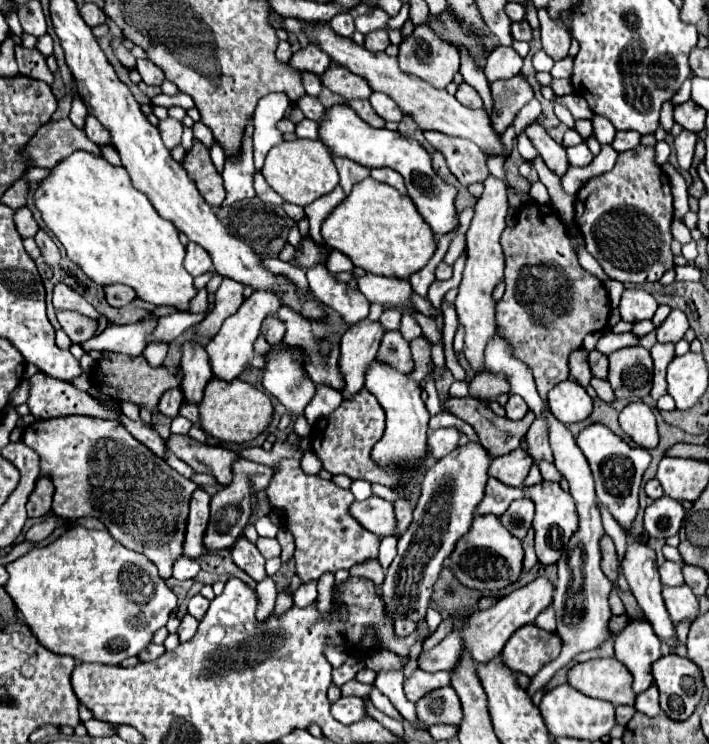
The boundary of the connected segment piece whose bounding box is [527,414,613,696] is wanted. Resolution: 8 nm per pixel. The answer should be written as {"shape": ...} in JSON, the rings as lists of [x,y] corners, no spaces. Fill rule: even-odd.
{"shape":[[[547,414],[547,424],[549,424],[549,440],[551,440],[551,448],[553,448],[555,466],[569,480],[569,486],[571,486],[569,492],[571,492],[571,496],[577,504],[579,532],[575,532],[575,536],[569,540],[569,544],[563,550],[563,556],[557,564],[559,580],[555,584],[555,594],[553,594],[553,604],[551,604],[555,614],[557,614],[557,634],[563,640],[563,650],[561,650],[557,660],[543,666],[539,670],[539,674],[531,680],[531,686],[527,690],[529,696],[533,696],[539,688],[543,688],[551,680],[551,676],[559,668],[563,668],[571,658],[575,658],[579,652],[595,650],[607,638],[611,638],[609,628],[607,628],[609,618],[611,618],[607,598],[609,598],[609,592],[611,592],[613,584],[609,582],[609,578],[599,568],[599,560],[601,560],[599,540],[605,534],[605,530],[603,530],[603,524],[601,524],[601,514],[597,510],[597,496],[595,496],[589,464],[587,464],[587,458],[579,450],[573,434],[567,430],[565,424],[561,424],[559,420],[555,420],[555,416],[549,416],[549,414]]]}

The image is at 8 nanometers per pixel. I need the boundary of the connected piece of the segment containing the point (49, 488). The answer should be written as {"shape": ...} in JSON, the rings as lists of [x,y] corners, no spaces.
{"shape":[[[39,478],[35,484],[35,490],[29,496],[27,502],[27,516],[39,518],[51,512],[51,498],[53,498],[53,484],[47,478]]]}

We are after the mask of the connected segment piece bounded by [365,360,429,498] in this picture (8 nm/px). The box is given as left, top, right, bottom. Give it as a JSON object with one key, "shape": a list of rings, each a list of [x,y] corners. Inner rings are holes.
{"shape":[[[373,360],[369,364],[369,368],[365,370],[365,388],[377,398],[379,406],[387,414],[385,434],[375,444],[371,456],[381,466],[387,466],[389,460],[407,464],[407,468],[403,468],[403,472],[401,472],[401,484],[399,484],[399,488],[395,492],[399,496],[411,498],[413,492],[419,486],[419,480],[425,474],[423,460],[425,460],[425,452],[427,452],[427,422],[429,422],[429,412],[425,408],[425,402],[421,400],[421,386],[409,374],[403,374],[397,368],[385,364],[385,362]]]}

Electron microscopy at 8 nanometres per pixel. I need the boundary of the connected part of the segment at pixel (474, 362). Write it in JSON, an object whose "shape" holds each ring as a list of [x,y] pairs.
{"shape":[[[487,176],[485,192],[475,204],[475,216],[471,220],[471,226],[467,230],[467,264],[463,272],[463,280],[459,286],[459,294],[455,300],[457,320],[465,330],[465,358],[469,366],[475,370],[475,374],[487,372],[485,368],[485,346],[495,336],[495,300],[493,290],[503,280],[503,268],[505,268],[505,256],[499,244],[501,232],[507,226],[505,218],[509,212],[509,198],[507,198],[507,182]]]}

